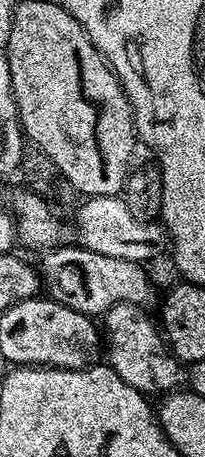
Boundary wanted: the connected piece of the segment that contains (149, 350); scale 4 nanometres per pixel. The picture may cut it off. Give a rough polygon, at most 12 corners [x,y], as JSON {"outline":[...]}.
{"outline":[[129,302],[103,316],[107,364],[146,396],[184,367],[154,319]]}

